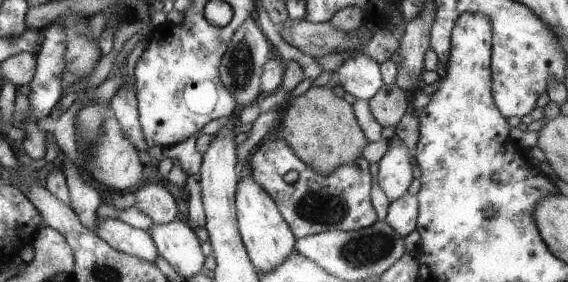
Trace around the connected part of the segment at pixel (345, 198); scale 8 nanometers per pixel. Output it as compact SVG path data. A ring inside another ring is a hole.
M270 139L262 143L250 155L250 175L278 204L284 219L291 226L296 239L334 230L358 231L376 223L376 213L370 203L371 164L365 158L340 166L331 174L322 175L296 155L285 139ZM290 171L298 173L298 179L286 183L282 177Z

